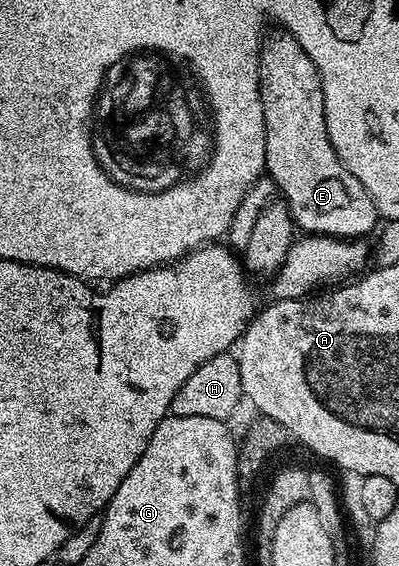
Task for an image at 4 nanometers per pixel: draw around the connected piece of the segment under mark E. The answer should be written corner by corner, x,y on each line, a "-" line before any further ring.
284,30
278,32
278,36
273,36
270,40
268,37
261,46
261,109
263,110
263,122
265,123
265,139
263,141
265,146
265,172
277,183
280,199
284,200
286,206
289,207
289,212
293,215
293,223
302,233
314,236
335,236
338,238
368,237
368,232
373,227
376,229
379,224
377,207
375,206
375,202
371,202
371,198
367,194
363,182
359,182
359,178
355,178
355,174
351,174
351,170
347,170
347,166
343,166
339,154
335,154
335,146
331,146
331,138
327,134
325,99
323,98
323,86
319,78
319,70
315,66
312,55
305,52
303,46
299,46
296,38

